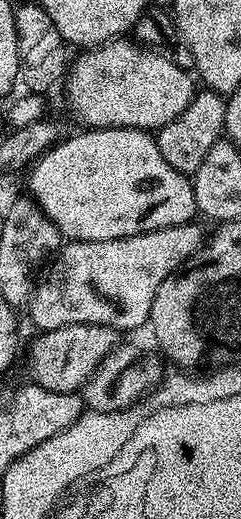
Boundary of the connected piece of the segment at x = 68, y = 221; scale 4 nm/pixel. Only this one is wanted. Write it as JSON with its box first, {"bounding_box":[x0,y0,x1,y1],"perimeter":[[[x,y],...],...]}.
{"bounding_box":[27,127,198,243],"perimeter":[[[98,127],[95,129],[84,129],[81,132],[81,135],[72,135],[68,140],[65,138],[49,148],[48,151],[45,151],[40,158],[31,164],[30,170],[27,172],[27,175],[29,174],[28,187],[30,189],[28,191],[31,197],[40,204],[46,217],[57,226],[65,240],[81,243],[82,241],[125,239],[126,237],[141,235],[147,231],[157,231],[158,229],[166,229],[174,225],[191,223],[197,218],[198,212],[196,202],[194,201],[194,189],[192,188],[191,178],[168,164],[166,157],[162,157],[155,138],[149,132],[139,131],[133,127]]]}

